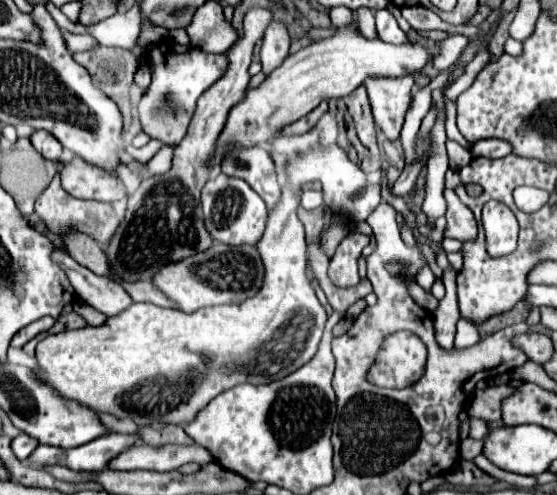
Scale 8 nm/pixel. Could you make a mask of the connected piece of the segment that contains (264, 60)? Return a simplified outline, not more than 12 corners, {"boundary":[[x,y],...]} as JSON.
{"boundary":[[271,22],[261,48],[263,74],[289,56],[289,34]]}

